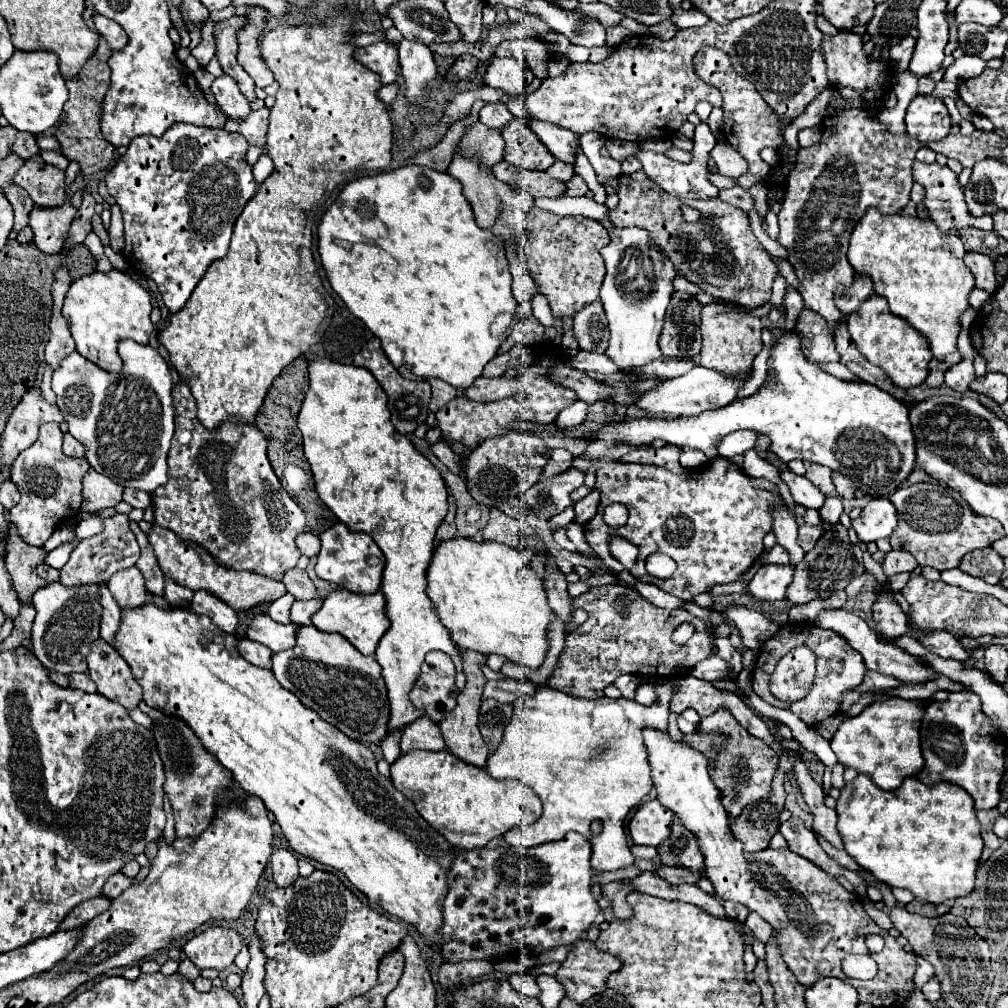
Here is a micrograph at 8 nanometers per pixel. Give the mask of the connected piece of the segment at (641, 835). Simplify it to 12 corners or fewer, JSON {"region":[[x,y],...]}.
{"region":[[647,800],[629,822],[635,844],[659,846],[673,812]]}

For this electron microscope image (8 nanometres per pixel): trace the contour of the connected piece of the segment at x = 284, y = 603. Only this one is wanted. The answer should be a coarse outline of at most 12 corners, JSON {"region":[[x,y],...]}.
{"region":[[283,594],[269,604],[267,614],[279,624],[291,624],[289,610],[295,598]]}

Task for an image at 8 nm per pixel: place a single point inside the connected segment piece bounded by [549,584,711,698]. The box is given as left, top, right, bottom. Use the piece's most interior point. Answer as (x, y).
(625, 634)

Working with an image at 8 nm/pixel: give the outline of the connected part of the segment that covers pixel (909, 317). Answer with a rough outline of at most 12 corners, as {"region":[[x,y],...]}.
{"region":[[867,212],[847,258],[891,312],[957,352],[975,276],[957,234]]}

